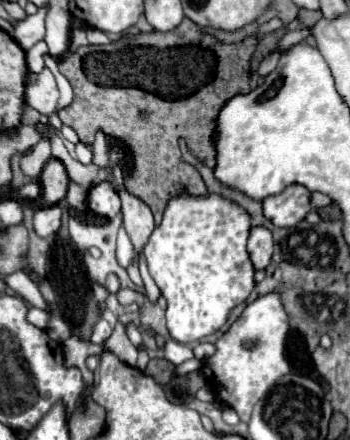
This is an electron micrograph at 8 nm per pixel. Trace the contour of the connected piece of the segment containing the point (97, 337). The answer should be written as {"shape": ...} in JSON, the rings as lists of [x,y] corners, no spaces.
{"shape":[[[99,318],[99,322],[95,324],[95,330],[93,330],[91,342],[93,342],[93,344],[105,344],[105,340],[111,336],[111,332],[113,332],[111,324],[109,324],[105,318]]]}

